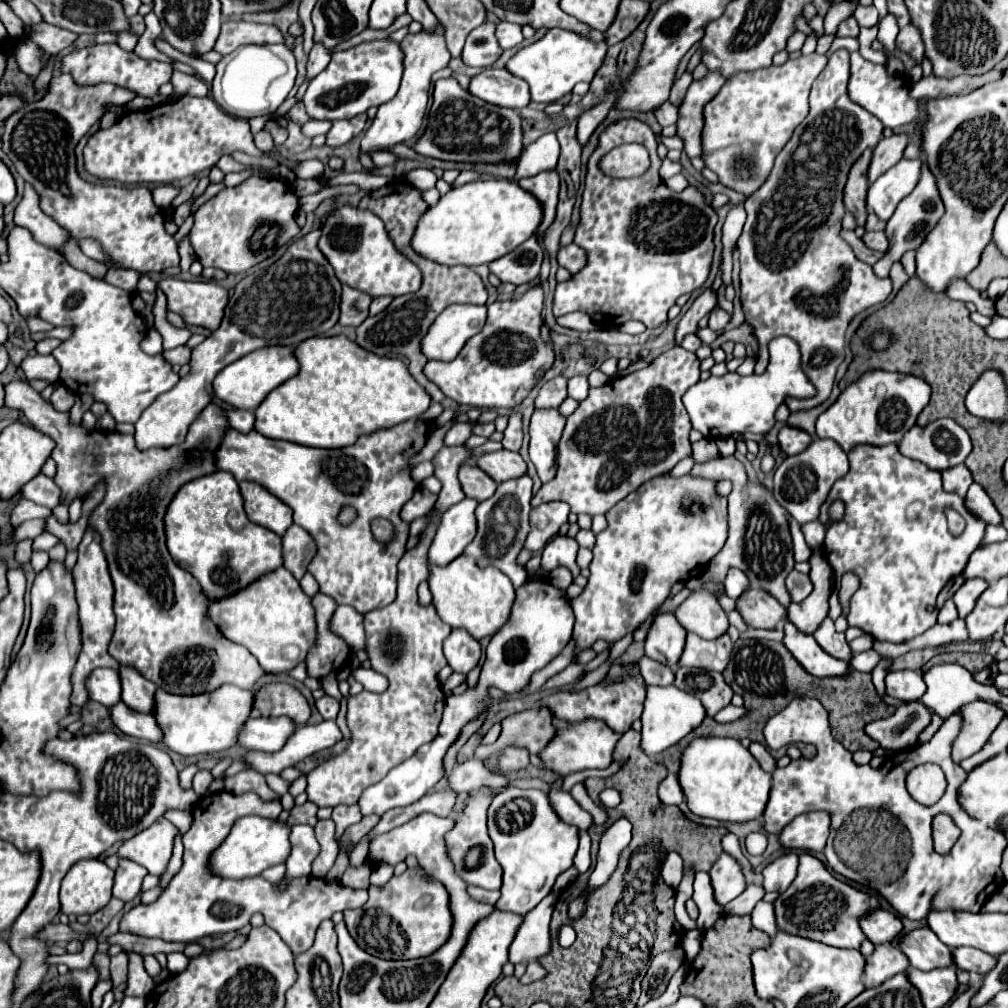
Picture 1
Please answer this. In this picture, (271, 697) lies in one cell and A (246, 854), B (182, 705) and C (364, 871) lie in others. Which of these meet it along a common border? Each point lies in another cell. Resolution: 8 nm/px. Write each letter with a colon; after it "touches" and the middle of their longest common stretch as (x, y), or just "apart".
A: apart
B: touches (253, 703)
C: apart

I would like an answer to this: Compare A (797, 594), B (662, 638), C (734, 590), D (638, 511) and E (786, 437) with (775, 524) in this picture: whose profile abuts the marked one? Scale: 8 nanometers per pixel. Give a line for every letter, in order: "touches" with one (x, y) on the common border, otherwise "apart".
A: touches (787, 587)
B: apart
C: touches (741, 570)
D: touches (725, 539)
E: apart

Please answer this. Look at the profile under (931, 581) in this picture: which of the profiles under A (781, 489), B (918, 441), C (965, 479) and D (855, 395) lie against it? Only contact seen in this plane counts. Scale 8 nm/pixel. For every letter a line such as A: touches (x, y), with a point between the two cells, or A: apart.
A: touches (832, 485)
B: touches (917, 460)
C: touches (949, 491)
D: touches (872, 445)

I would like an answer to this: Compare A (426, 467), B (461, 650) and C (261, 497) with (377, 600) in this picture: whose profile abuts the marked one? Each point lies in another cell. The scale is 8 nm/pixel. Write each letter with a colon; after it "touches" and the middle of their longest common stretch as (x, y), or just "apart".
A: touches (413, 477)
B: apart
C: touches (271, 494)

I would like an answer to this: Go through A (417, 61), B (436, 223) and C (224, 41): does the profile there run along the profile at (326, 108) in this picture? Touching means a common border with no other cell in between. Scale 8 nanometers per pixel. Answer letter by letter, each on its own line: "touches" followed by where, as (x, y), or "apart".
A: touches (400, 78)
B: apart
C: apart

